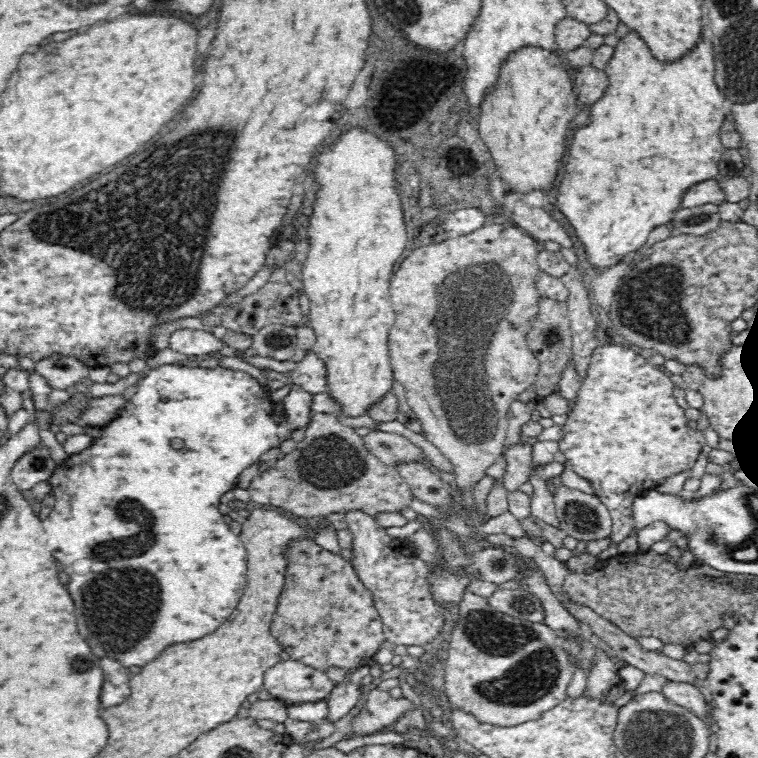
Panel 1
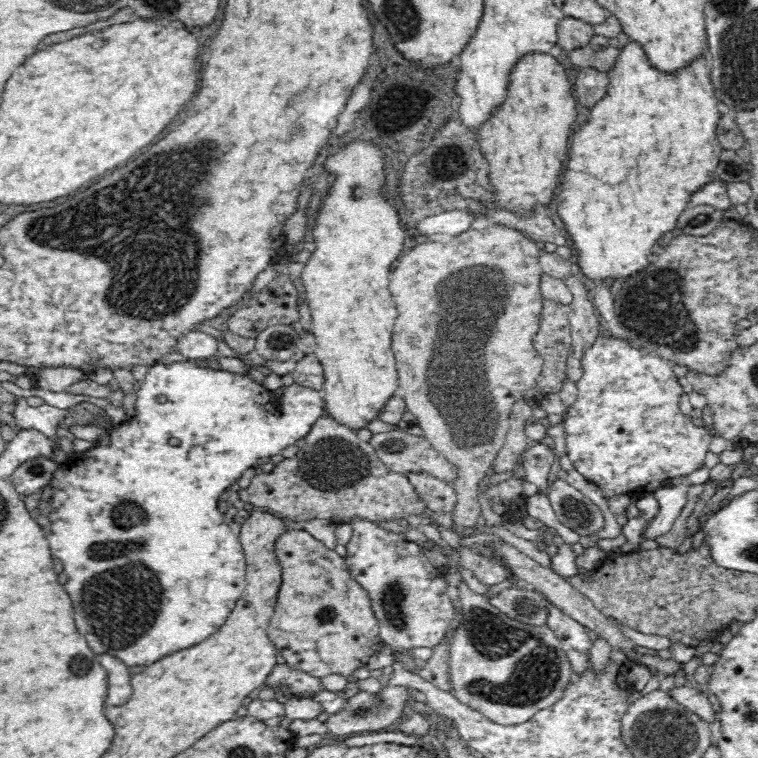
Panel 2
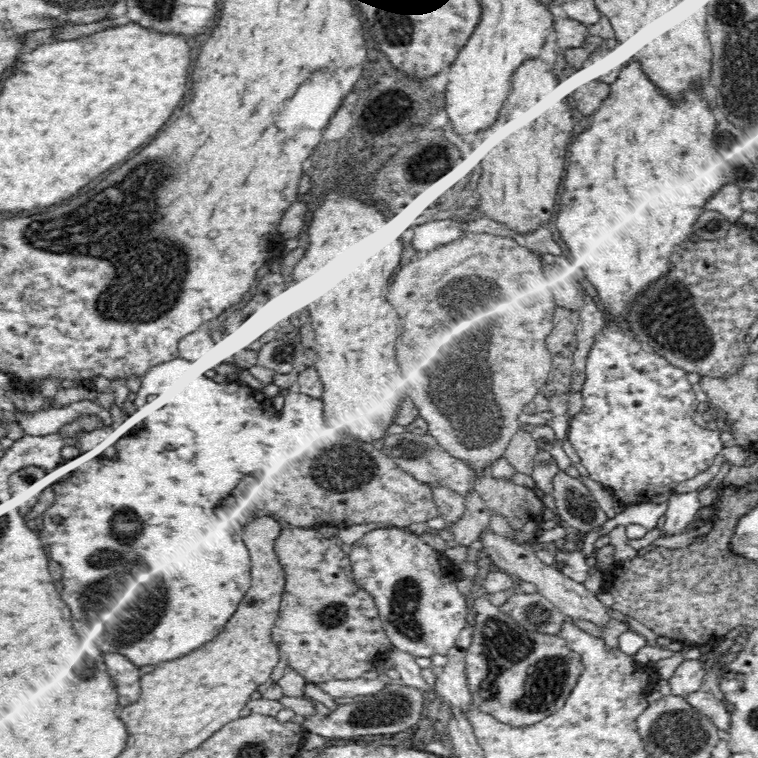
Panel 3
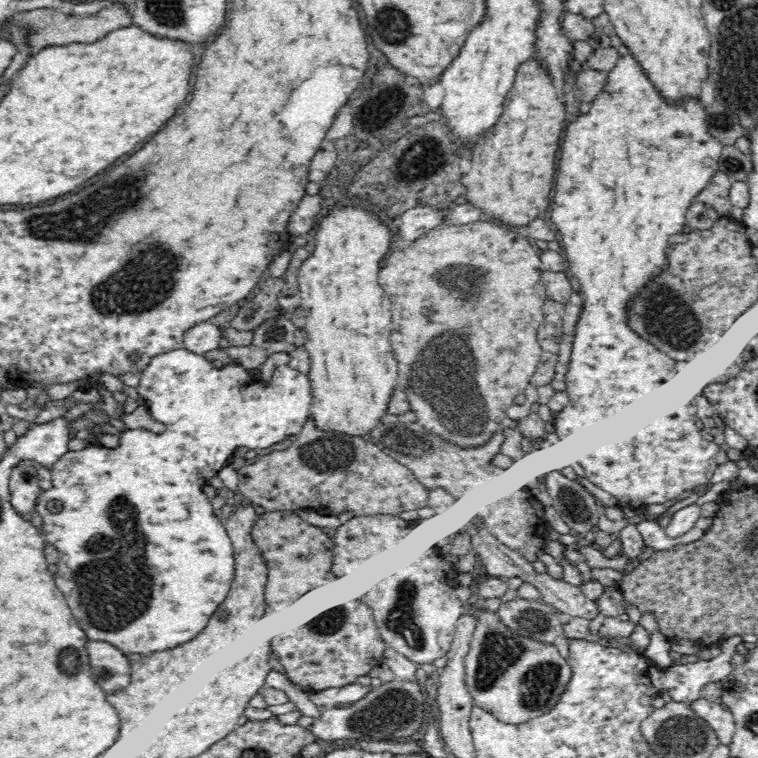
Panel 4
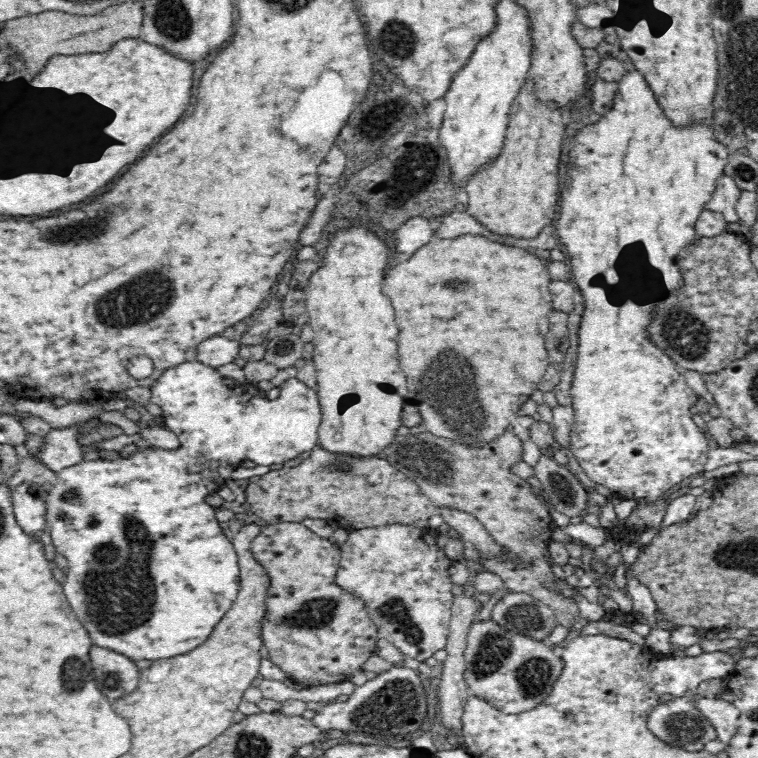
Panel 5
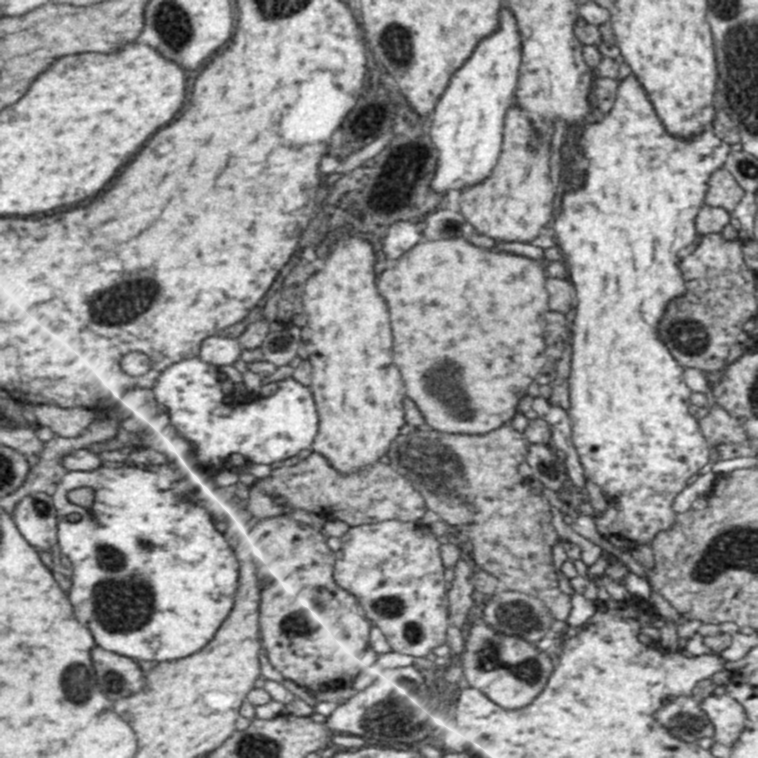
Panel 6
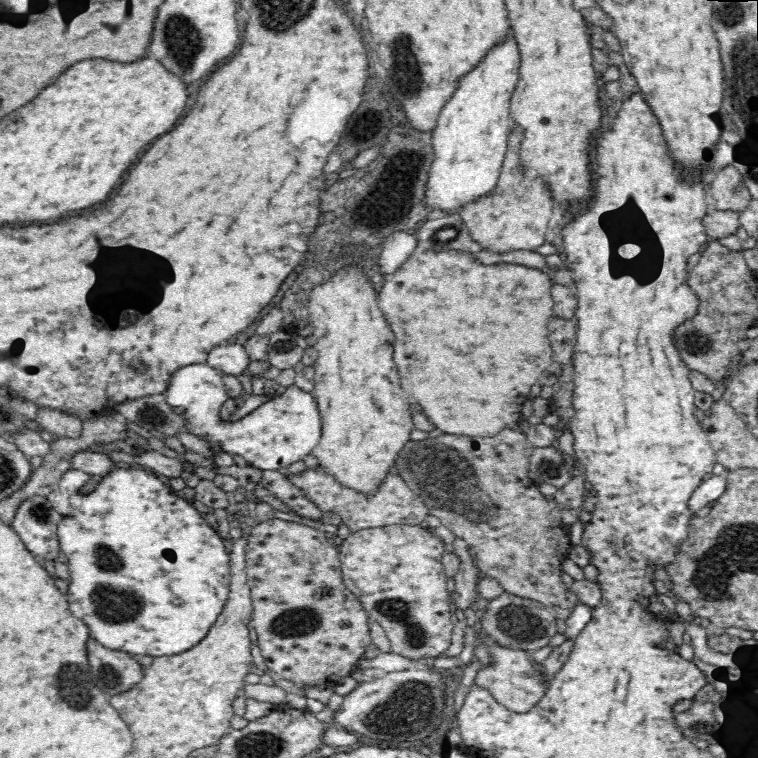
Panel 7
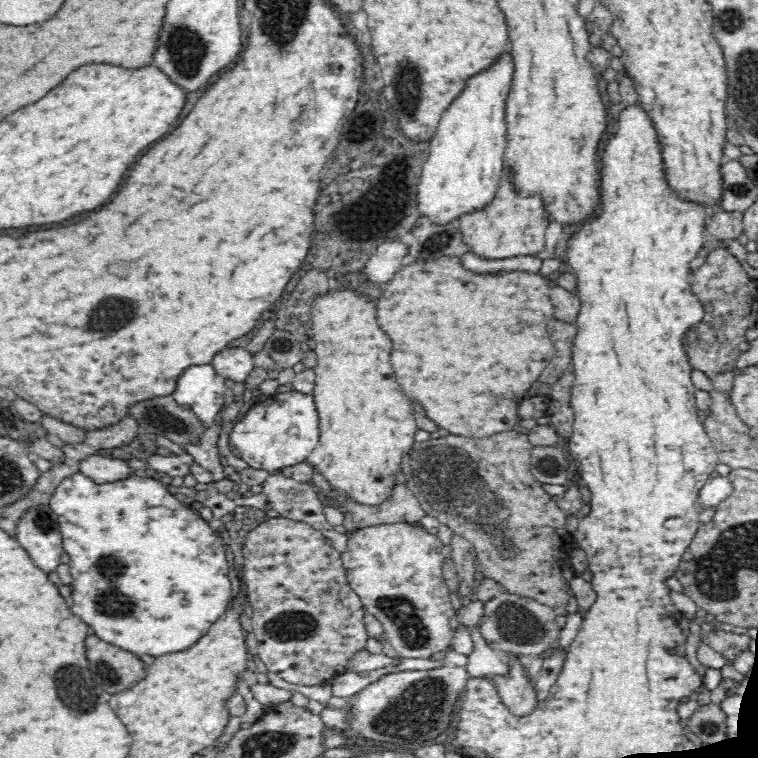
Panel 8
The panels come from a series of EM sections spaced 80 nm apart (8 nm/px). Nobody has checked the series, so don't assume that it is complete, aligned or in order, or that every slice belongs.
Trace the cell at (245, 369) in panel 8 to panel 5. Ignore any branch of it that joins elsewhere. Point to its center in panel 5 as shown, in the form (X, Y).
(216, 352)

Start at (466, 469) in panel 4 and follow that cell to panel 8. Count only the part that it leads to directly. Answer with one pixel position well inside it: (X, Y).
(483, 489)

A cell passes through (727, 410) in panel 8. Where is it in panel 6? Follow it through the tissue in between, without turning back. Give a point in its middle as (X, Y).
(721, 432)

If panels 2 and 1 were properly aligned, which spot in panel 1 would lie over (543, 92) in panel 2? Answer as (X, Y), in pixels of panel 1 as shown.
(543, 92)

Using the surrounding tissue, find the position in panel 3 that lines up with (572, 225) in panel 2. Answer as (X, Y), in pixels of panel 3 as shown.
(572, 234)

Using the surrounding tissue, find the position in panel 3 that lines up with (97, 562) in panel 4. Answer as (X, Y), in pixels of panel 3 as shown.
(102, 578)

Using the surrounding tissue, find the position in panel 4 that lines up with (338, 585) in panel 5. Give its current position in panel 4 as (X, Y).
(331, 575)

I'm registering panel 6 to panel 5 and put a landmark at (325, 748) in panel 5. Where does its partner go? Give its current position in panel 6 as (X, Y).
(329, 751)

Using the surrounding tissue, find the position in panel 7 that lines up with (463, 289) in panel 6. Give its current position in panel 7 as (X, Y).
(467, 292)

